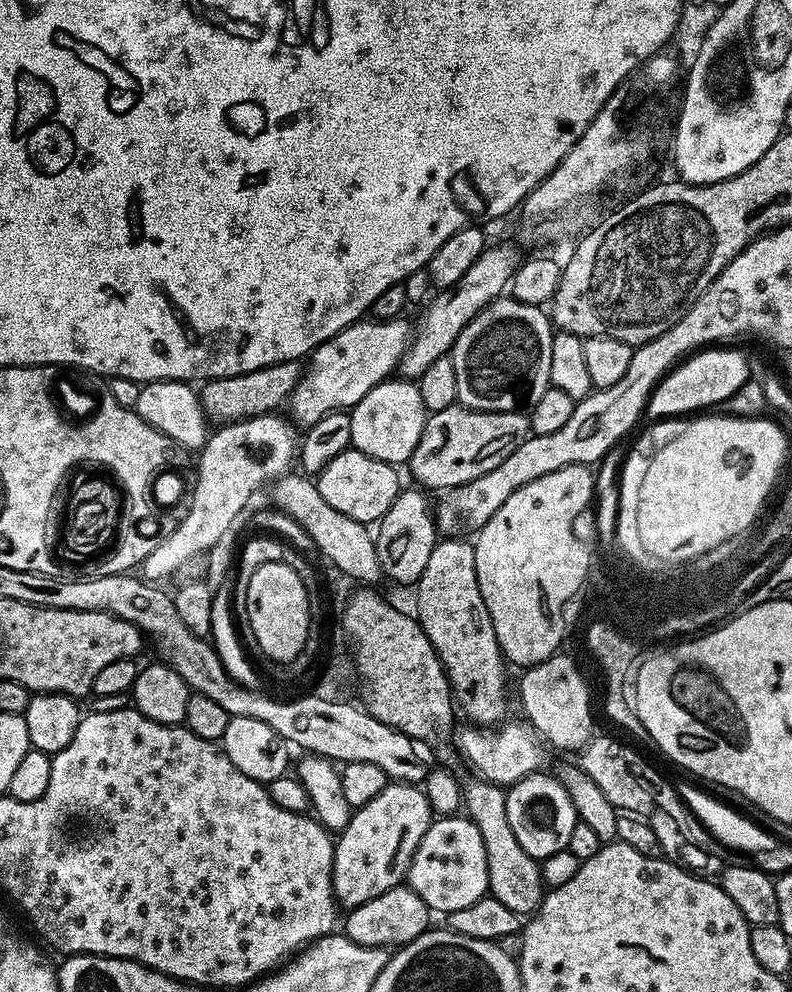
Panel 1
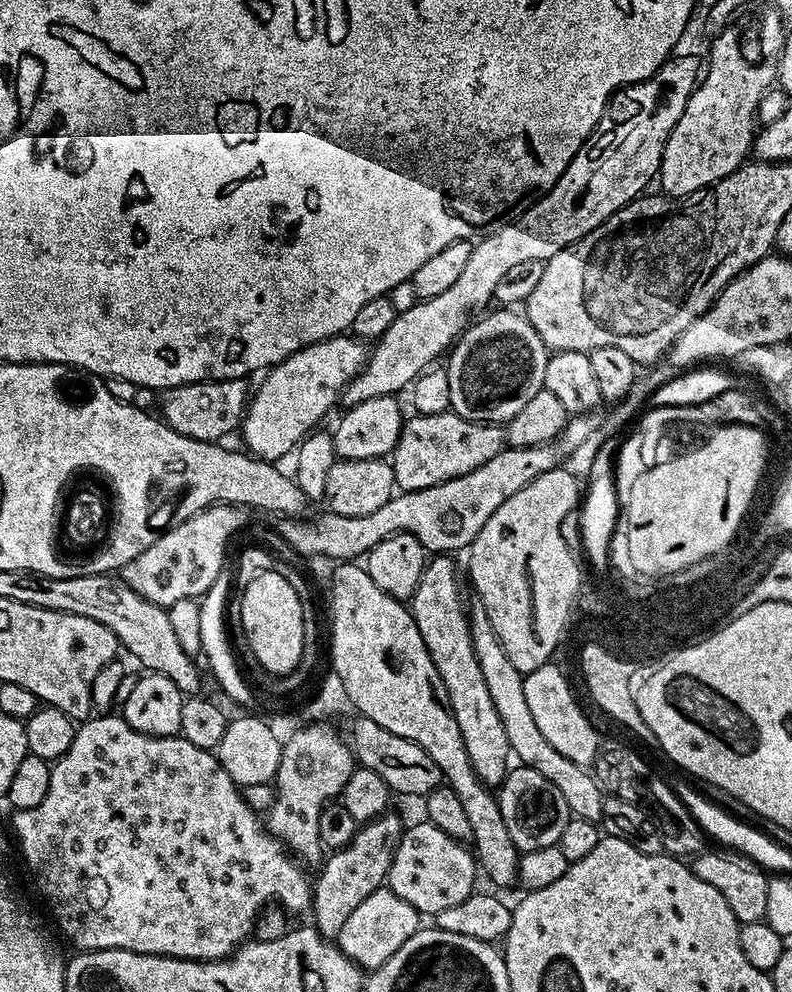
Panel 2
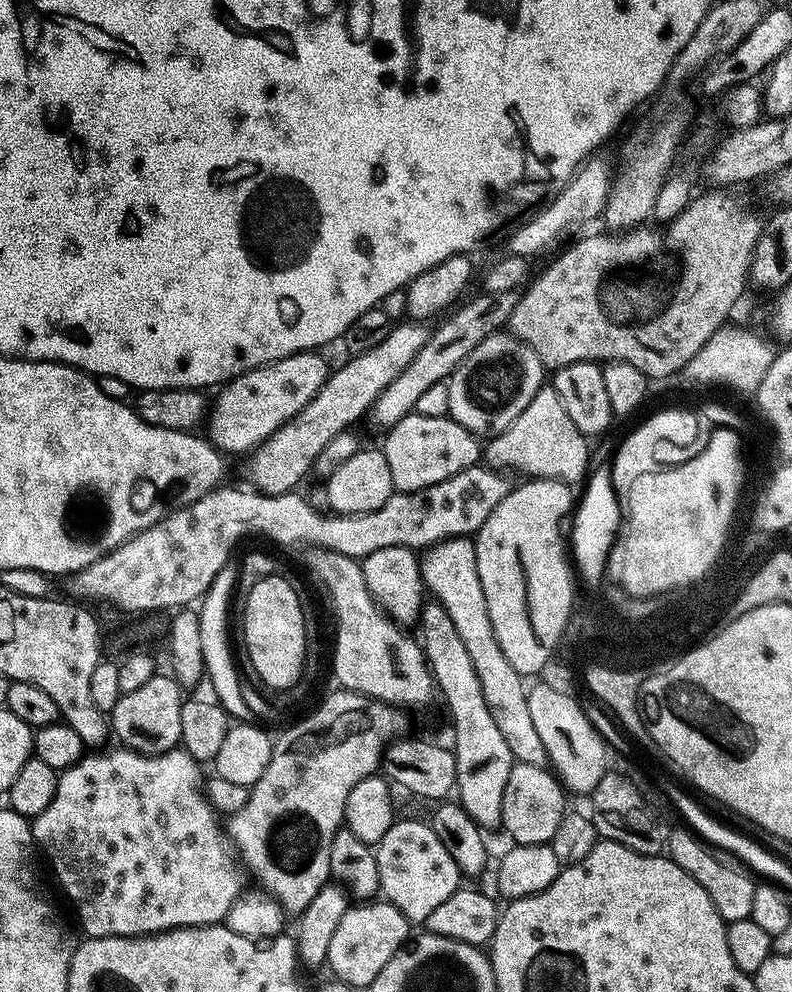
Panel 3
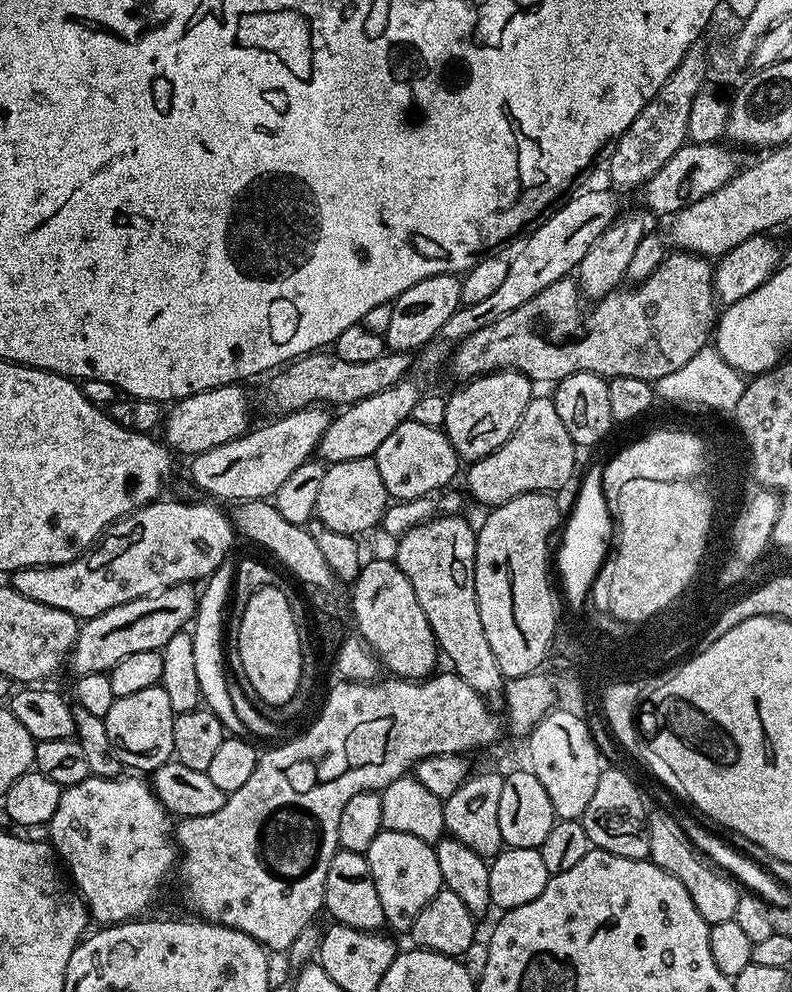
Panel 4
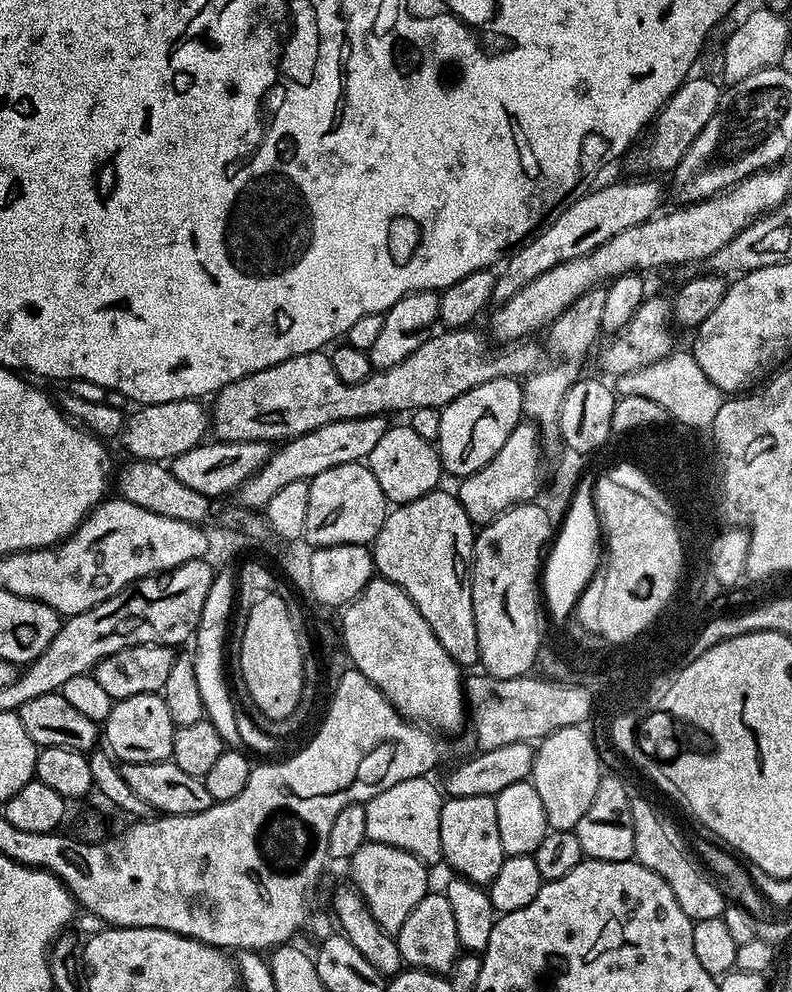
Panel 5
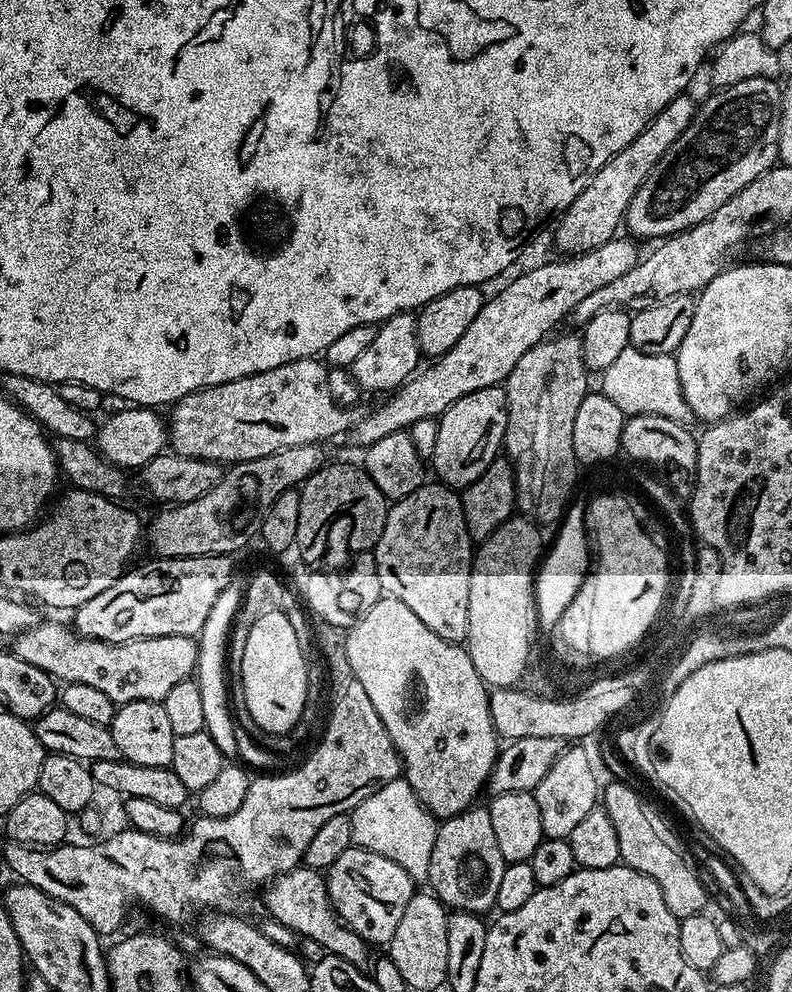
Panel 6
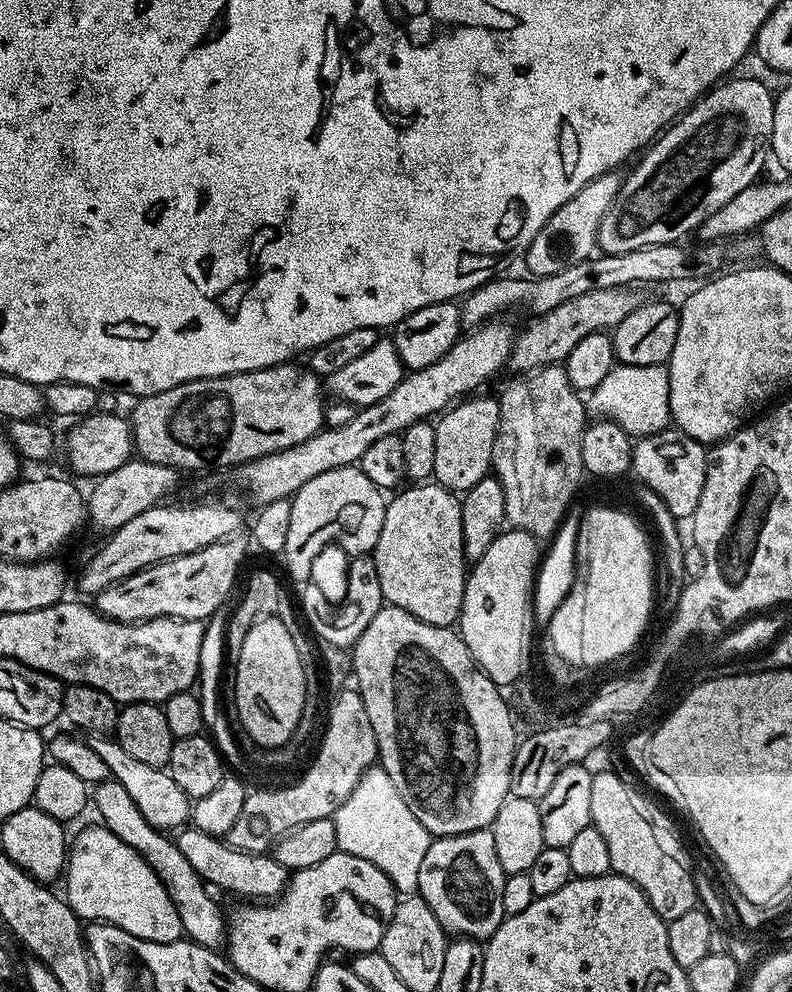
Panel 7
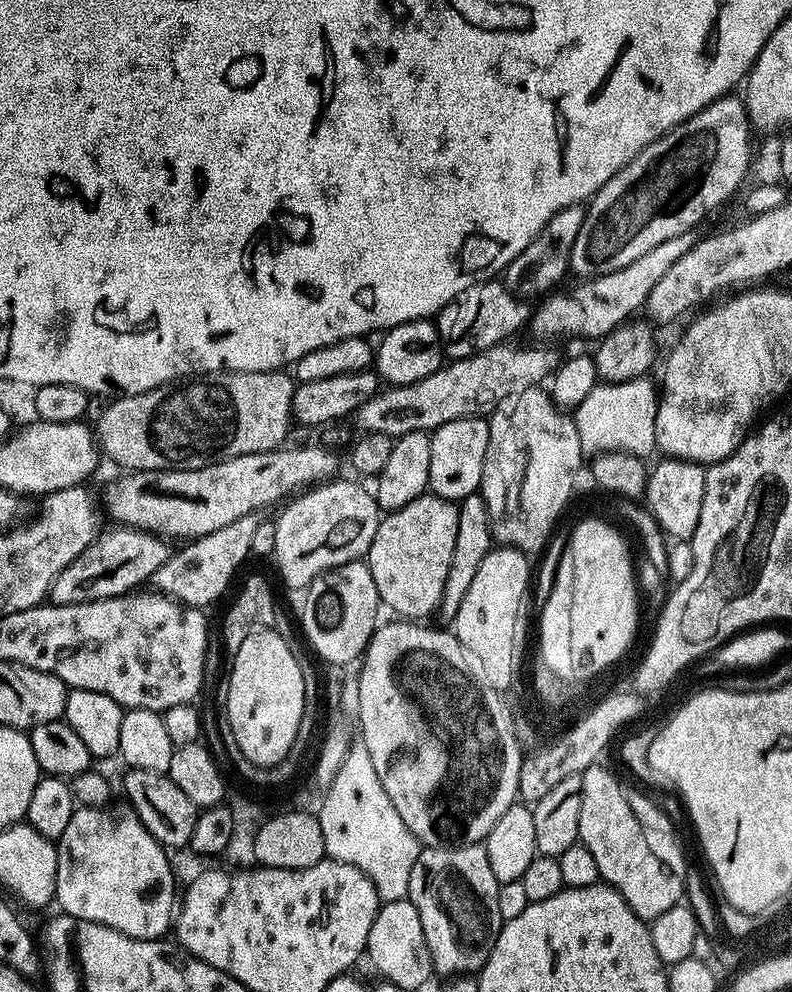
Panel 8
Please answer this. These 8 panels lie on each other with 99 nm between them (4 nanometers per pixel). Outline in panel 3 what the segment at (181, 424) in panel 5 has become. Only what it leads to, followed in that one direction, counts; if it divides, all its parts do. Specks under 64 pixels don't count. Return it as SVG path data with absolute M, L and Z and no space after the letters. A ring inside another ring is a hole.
M319 351L296 352L293 356L287 356L281 360L275 360L272 364L263 364L260 368L251 368L249 372L243 372L223 385L221 394L211 405L206 417L207 439L221 453L244 452L251 454L255 452L259 444L264 444L277 430L286 422L290 422L296 415L307 406L322 390L330 375L330 367L320 357Z

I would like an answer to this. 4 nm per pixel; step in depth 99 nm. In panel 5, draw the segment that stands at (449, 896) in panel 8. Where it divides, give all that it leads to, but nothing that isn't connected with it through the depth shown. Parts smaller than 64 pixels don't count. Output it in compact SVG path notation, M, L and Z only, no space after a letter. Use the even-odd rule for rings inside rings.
M494 796L448 798L441 806L441 854L443 863L453 868L457 877L481 886L491 886L502 870L505 855L498 835L498 810Z

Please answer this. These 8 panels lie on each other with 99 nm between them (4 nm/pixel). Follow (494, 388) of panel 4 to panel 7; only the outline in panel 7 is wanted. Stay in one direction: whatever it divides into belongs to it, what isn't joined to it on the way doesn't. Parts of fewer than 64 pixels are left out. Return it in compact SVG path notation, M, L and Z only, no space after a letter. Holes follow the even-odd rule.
M482 394L461 399L435 421L436 441L432 475L435 483L447 488L449 492L467 492L483 476L489 475L492 467L492 451L500 425L500 401L480 395Z

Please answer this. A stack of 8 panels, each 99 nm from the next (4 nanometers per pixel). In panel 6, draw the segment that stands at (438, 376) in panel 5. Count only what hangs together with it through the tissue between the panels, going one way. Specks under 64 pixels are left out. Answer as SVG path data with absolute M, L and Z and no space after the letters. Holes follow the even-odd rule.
M319 359L292 360L274 370L243 376L225 384L215 384L186 394L171 405L172 420L167 421L170 448L177 456L189 456L199 460L213 460L221 466L240 464L243 460L262 458L278 450L303 444L320 444L331 436L351 433L352 427L364 419L365 409L345 406L328 389L328 368Z

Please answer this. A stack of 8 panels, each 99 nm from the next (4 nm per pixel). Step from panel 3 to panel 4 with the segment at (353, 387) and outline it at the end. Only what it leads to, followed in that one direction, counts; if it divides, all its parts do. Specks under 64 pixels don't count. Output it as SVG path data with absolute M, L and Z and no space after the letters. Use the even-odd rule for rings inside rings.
M313 406L297 412L280 414L272 419L276 420L262 425L261 428L253 427L244 435L234 438L230 442L222 442L222 446L214 446L210 450L191 457L193 482L202 491L217 496L217 498L212 497L217 501L232 500L231 502L239 502L242 500L268 500L275 497L278 486L282 486L282 482L286 482L286 478L290 478L290 474L294 474L294 470L298 470L298 466L305 464L317 451L322 434L330 419L330 412L327 407Z

